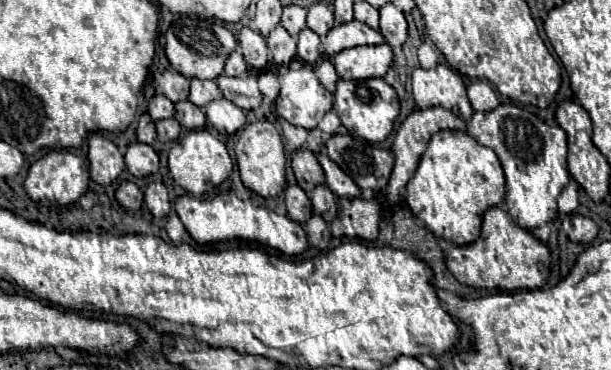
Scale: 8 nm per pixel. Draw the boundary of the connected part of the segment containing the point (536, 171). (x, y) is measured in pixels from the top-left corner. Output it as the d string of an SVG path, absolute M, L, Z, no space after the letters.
M500 104L496 110L476 112L468 132L478 144L490 146L500 158L506 174L506 210L514 222L532 230L554 220L556 200L571 179L566 166L566 132L560 126L548 126L516 104Z

